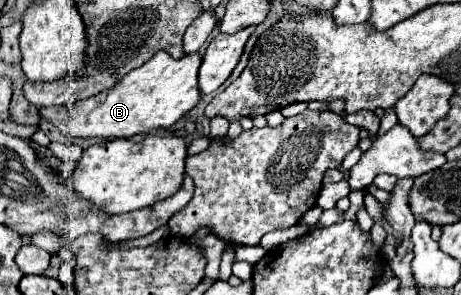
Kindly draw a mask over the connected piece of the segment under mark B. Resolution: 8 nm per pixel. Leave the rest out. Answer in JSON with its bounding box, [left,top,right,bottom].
[40,50,200,138]

